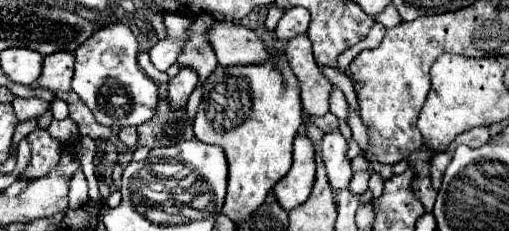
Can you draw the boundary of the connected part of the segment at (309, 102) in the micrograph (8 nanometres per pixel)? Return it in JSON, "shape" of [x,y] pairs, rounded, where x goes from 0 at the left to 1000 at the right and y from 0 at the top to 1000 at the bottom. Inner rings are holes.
{"shape":[[[583,152],[572,177],[564,177],[560,247],[568,264],[568,290],[572,290],[576,325],[587,351],[595,472],[615,506],[627,506],[627,498],[642,489],[654,359],[631,316],[627,281],[619,273],[615,229],[611,229],[607,160]]]}

